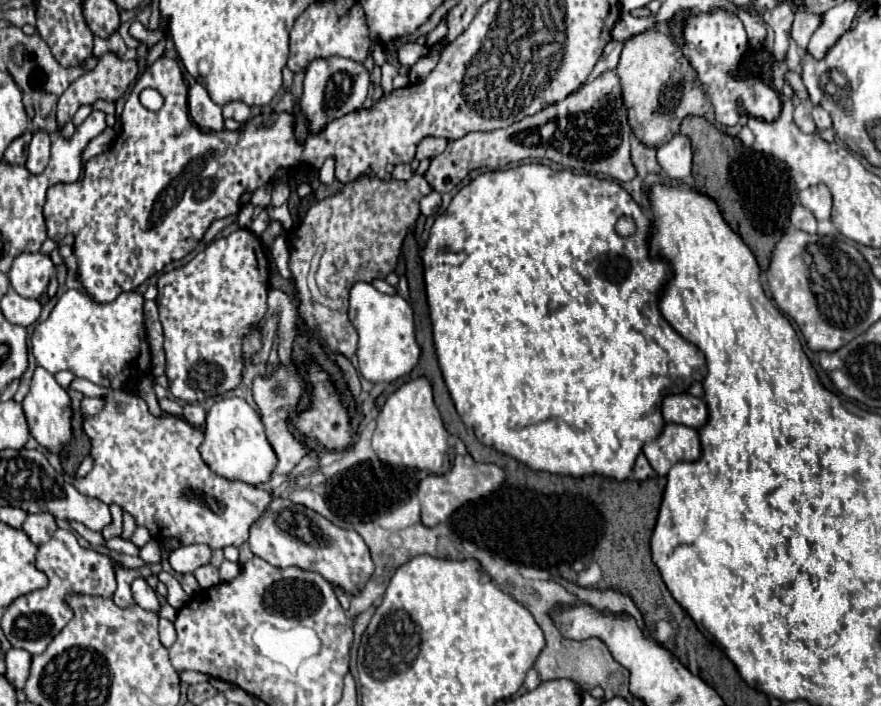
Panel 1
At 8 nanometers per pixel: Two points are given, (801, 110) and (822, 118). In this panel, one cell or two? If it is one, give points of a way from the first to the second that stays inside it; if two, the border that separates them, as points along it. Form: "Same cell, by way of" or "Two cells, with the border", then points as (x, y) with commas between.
Two cells, with the border (813, 105), (812, 118), (816, 123), (816, 128), (818, 132)

